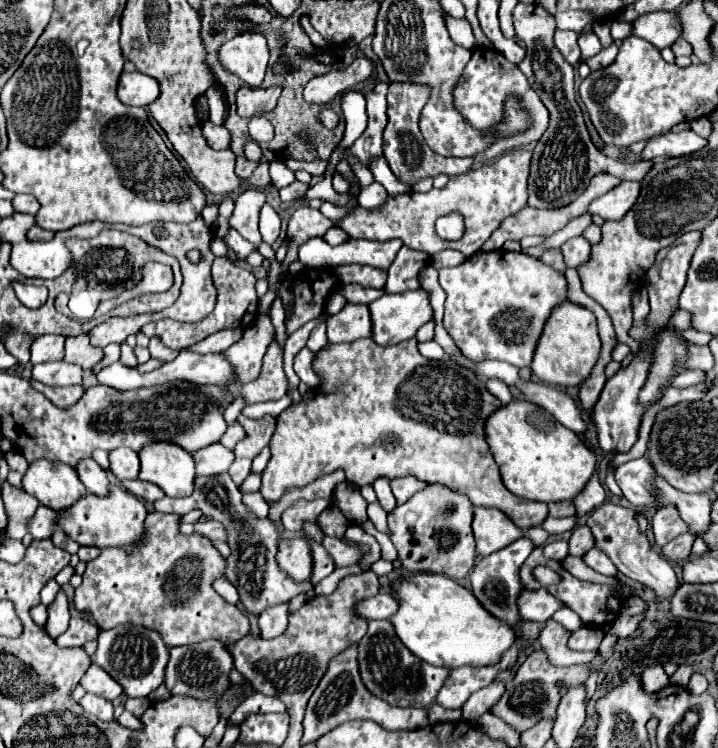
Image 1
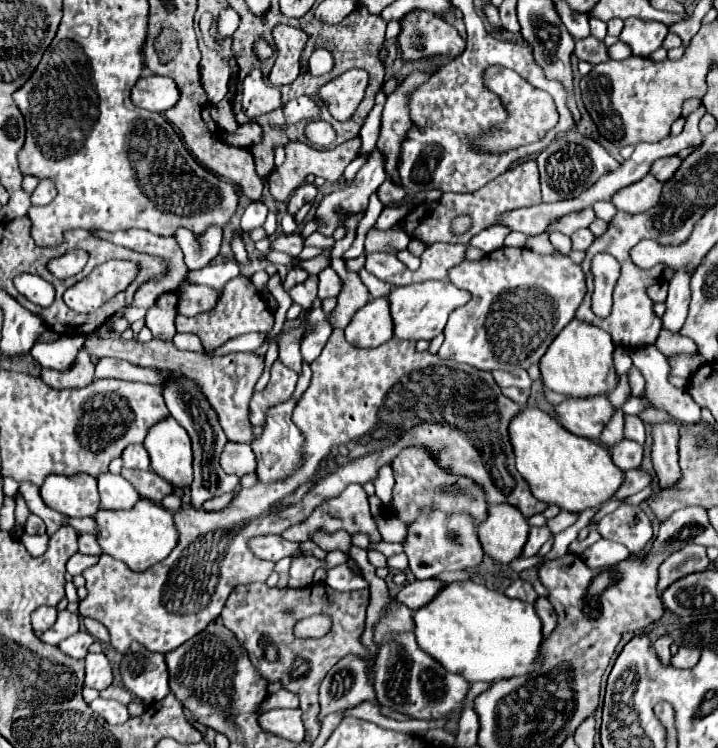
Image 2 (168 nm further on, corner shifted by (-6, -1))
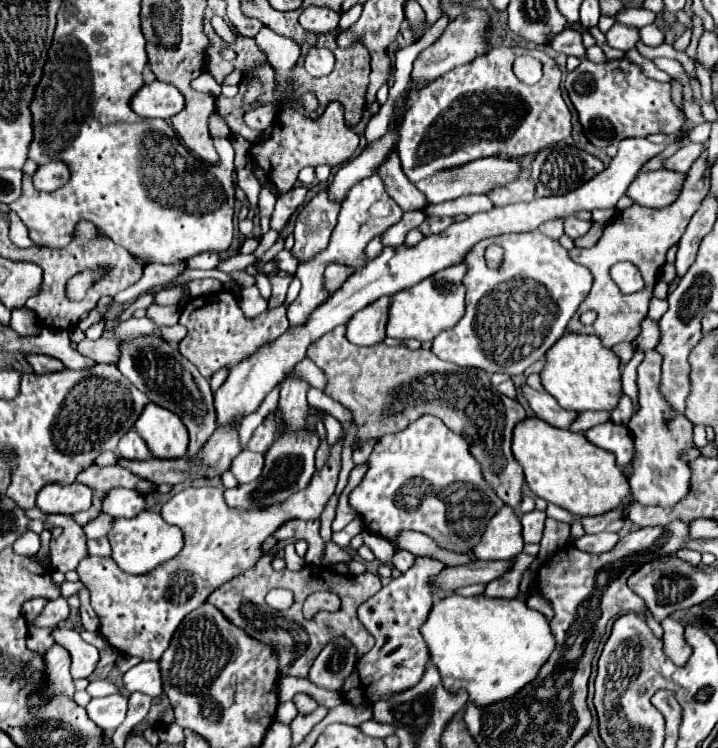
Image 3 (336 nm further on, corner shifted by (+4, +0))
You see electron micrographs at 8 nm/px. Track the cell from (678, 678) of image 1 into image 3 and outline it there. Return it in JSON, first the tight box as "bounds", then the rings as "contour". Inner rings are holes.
{"bounds":[662,618,692,666],"contour":[[[666,618],[662,622],[662,630],[664,630],[664,654],[678,666],[684,666],[692,654],[692,648],[688,646],[688,642],[684,640],[684,628],[672,620]]]}

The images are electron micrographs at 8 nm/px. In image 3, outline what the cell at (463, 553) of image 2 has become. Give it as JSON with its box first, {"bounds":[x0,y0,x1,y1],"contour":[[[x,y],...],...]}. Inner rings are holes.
{"bounds":[342,556,446,706],"contour":[[[418,556],[416,566],[412,566],[412,570],[406,570],[398,578],[392,578],[379,592],[376,592],[372,598],[368,598],[358,608],[358,618],[362,626],[374,636],[376,644],[368,654],[360,658],[352,676],[346,678],[342,696],[348,704],[352,706],[372,704],[380,696],[406,690],[420,680],[424,666],[430,660],[428,648],[418,630],[434,604],[432,602],[434,598],[428,590],[428,578],[438,574],[444,568],[446,566],[436,558]]]}

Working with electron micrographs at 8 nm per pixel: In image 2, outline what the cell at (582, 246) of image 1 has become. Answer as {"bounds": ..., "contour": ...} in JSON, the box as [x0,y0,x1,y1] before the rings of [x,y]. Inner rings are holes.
{"bounds":[572,229,594,249],"contour":[[[578,229],[574,235],[572,235],[572,245],[574,245],[574,249],[588,249],[590,247],[590,243],[594,241],[594,235],[592,235],[592,231],[590,229]]]}

